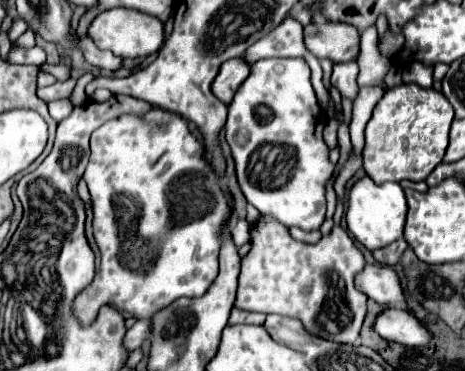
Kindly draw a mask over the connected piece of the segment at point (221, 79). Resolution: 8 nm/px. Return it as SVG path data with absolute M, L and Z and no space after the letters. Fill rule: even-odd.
M234 57L234 61L226 61L226 65L222 65L218 77L214 79L214 95L218 99L222 99L222 103L230 103L236 89L246 81L246 77L250 75L252 65L246 65L246 61L242 61L242 57Z

